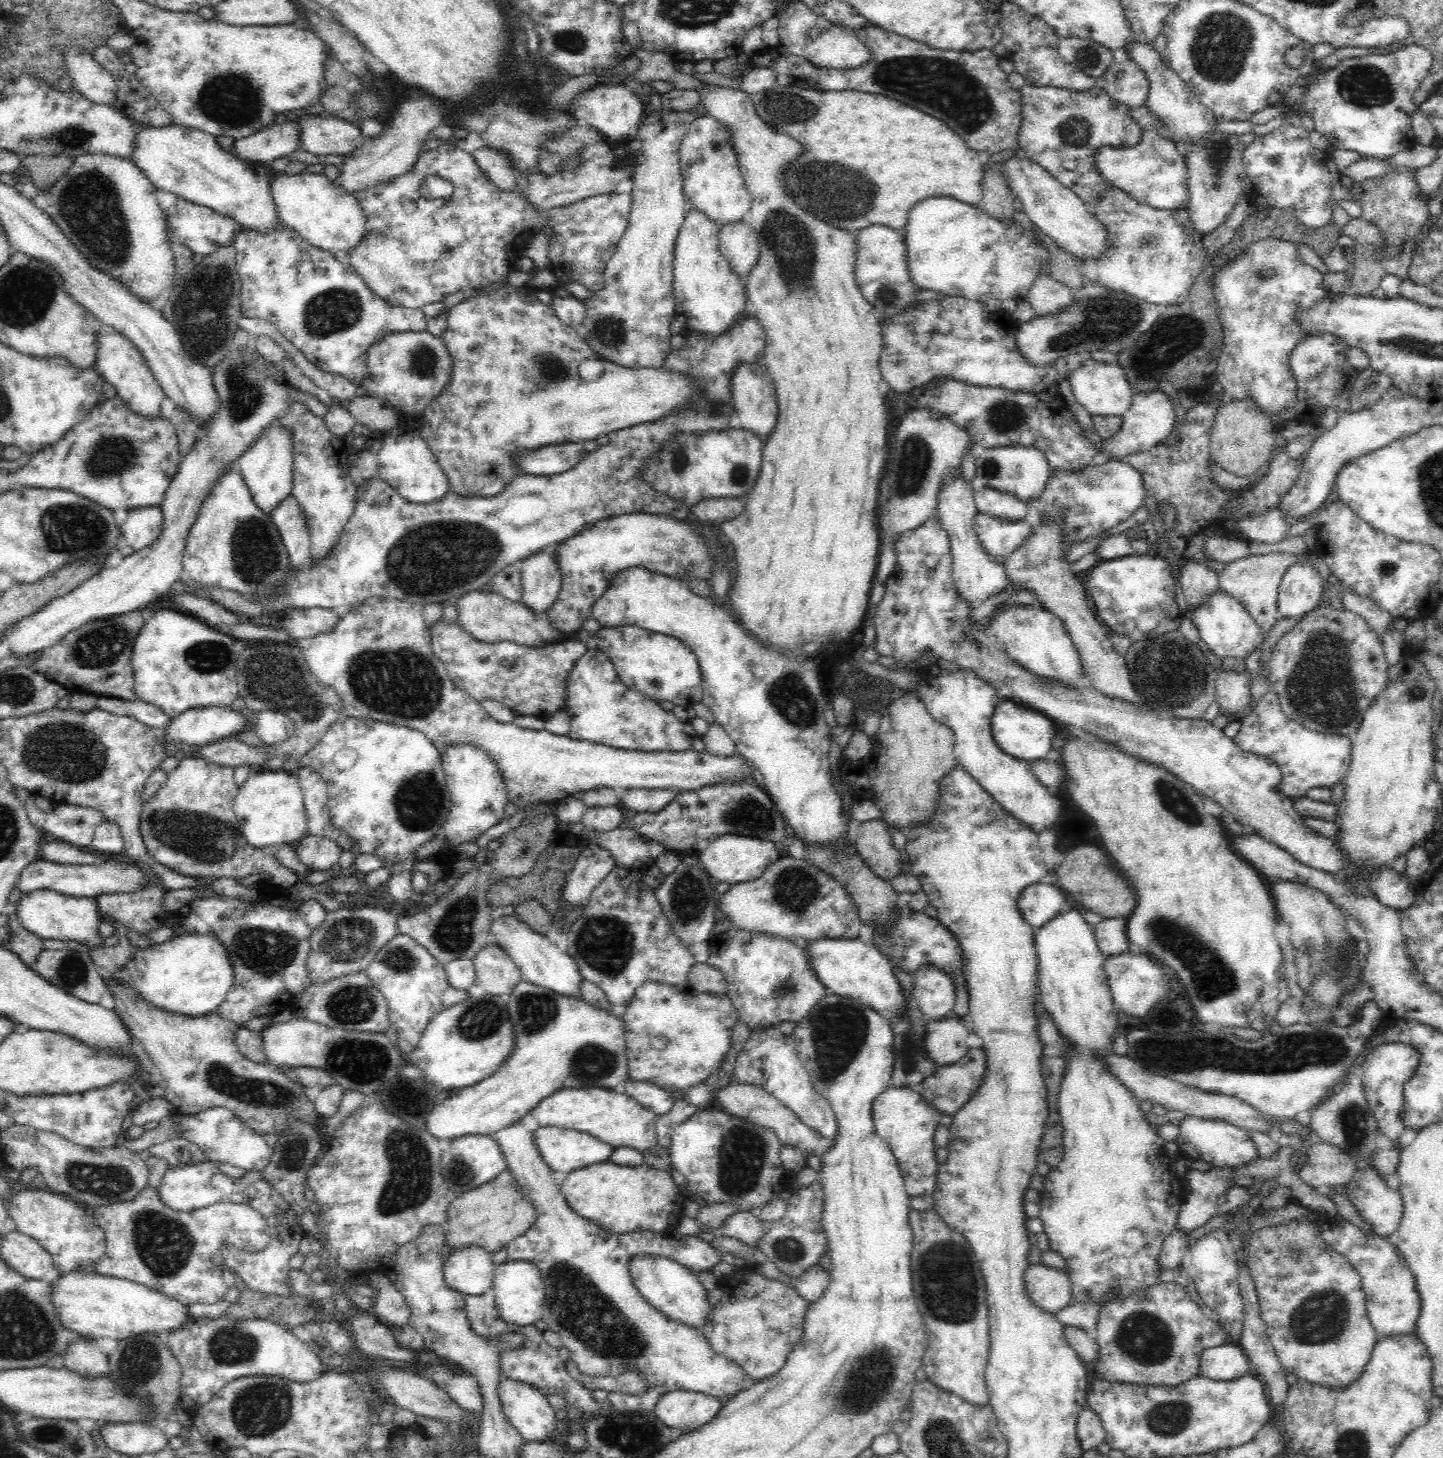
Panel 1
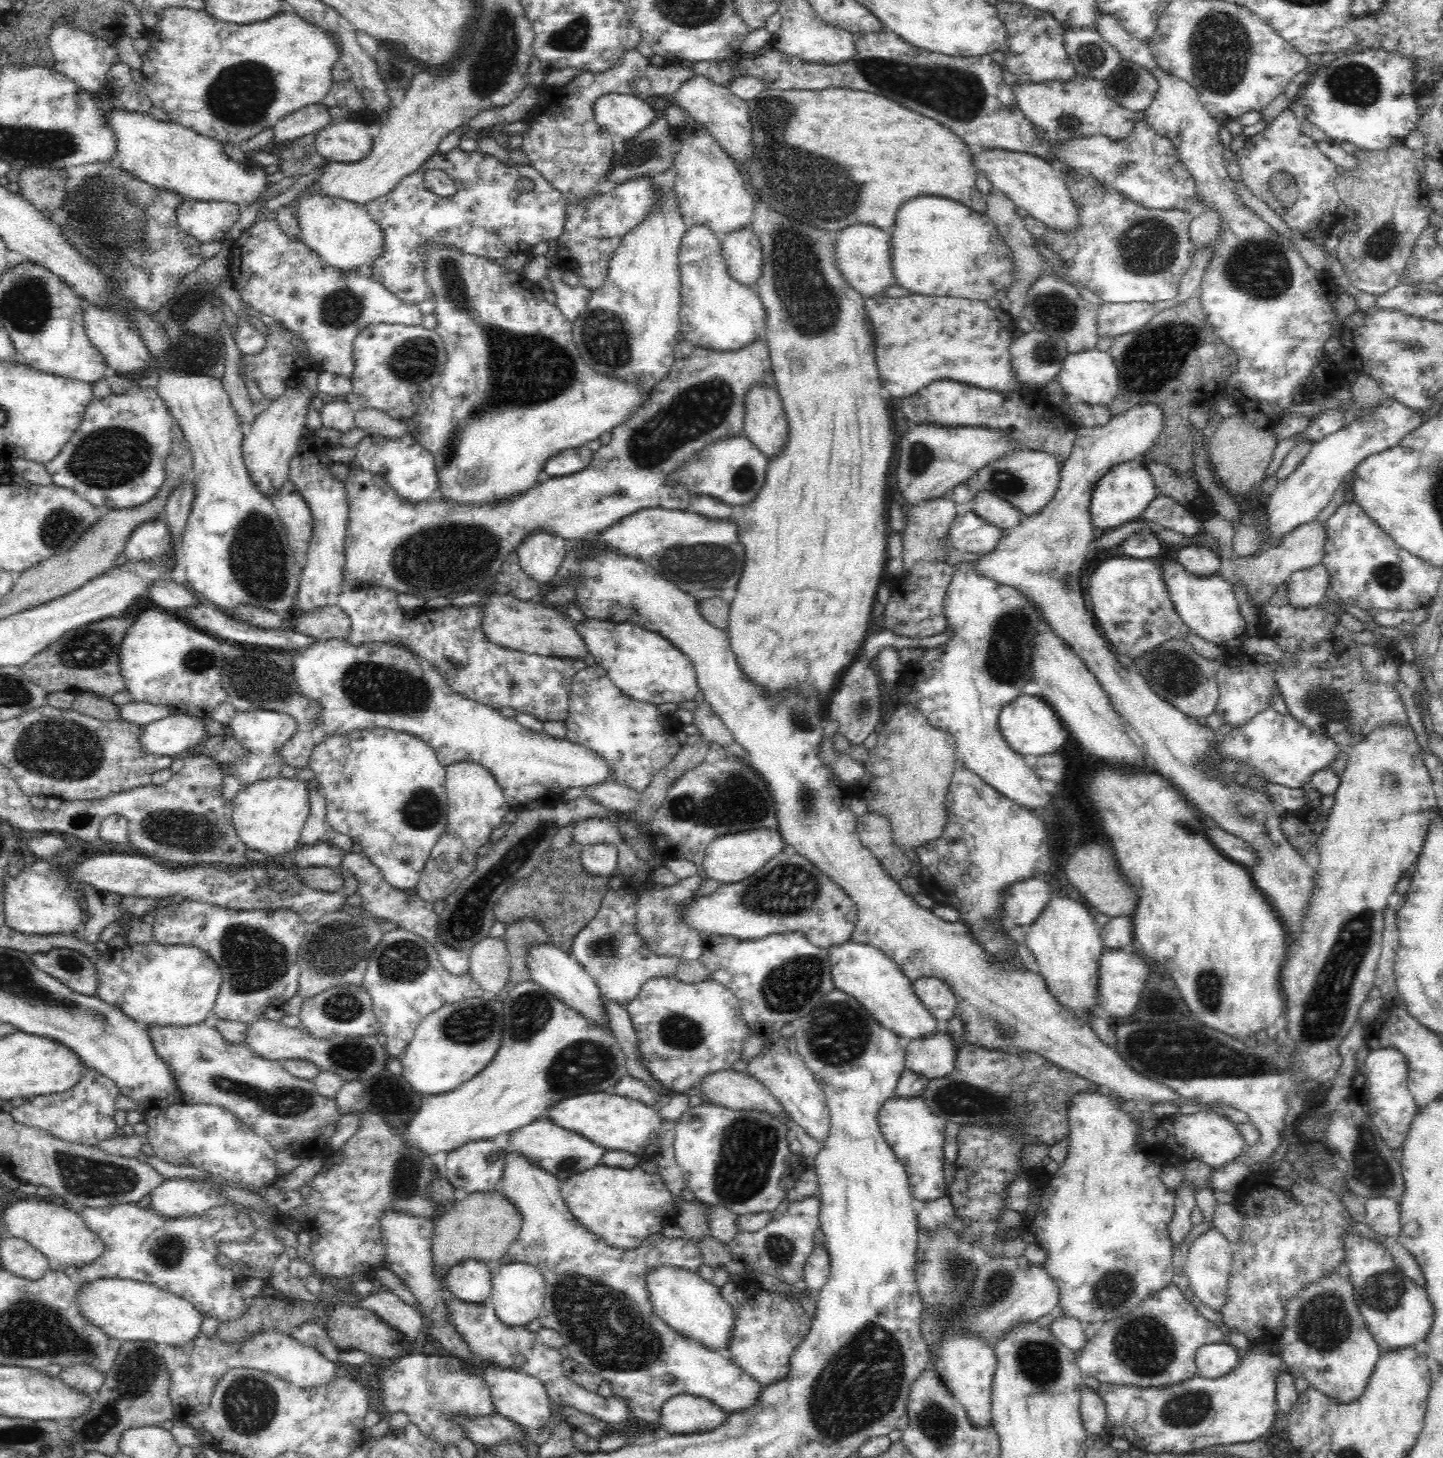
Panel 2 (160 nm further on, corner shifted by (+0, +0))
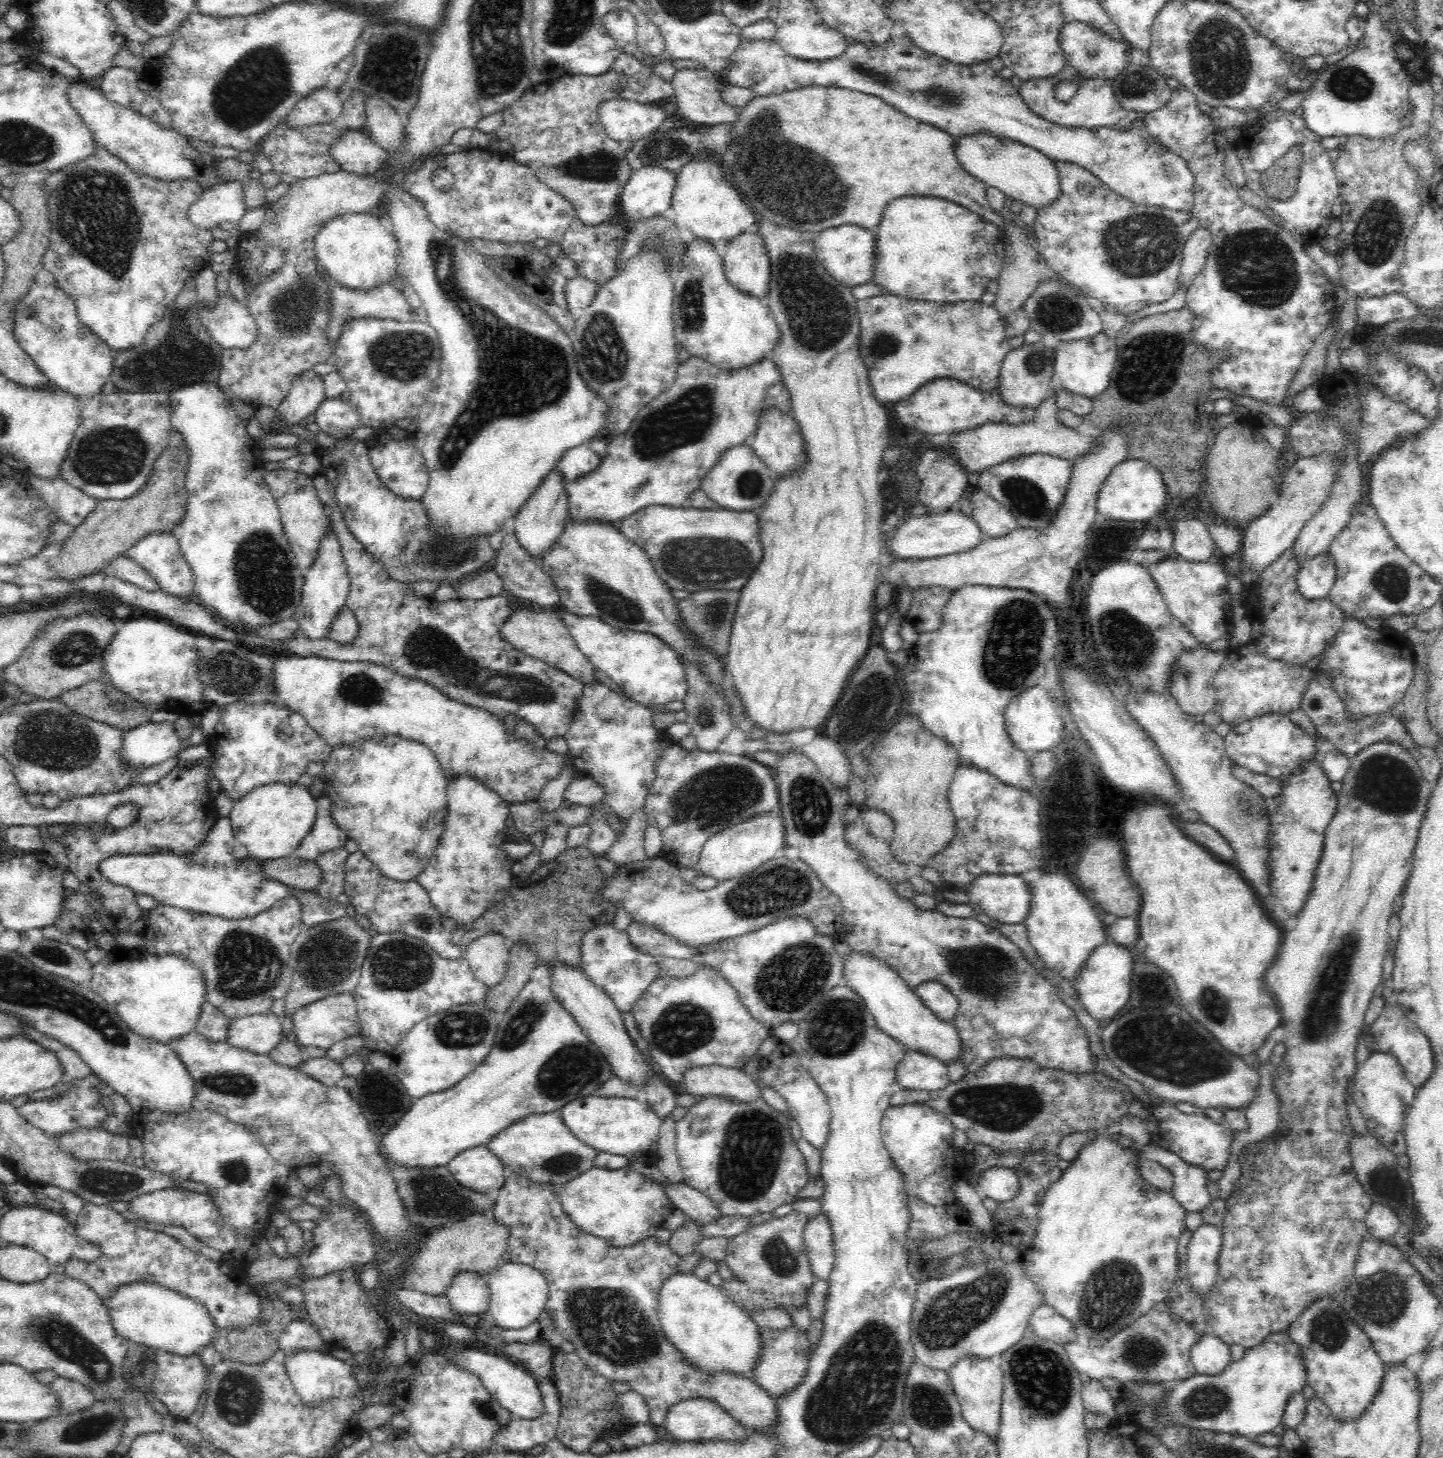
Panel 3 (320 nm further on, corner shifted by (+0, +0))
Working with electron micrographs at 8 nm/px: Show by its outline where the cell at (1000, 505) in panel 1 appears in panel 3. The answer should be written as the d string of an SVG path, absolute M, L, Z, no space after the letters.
M973 487L970 497L971 517L978 525L983 538L1000 538L1017 529L1016 519L1008 508L990 498L984 491Z

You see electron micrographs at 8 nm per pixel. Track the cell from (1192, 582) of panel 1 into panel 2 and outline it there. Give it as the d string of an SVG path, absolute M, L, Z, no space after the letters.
M1180 544L1180 549L1176 549L1176 554L1175 559L1192 574L1212 576L1220 570L1221 558L1218 553L1212 552L1203 546Z

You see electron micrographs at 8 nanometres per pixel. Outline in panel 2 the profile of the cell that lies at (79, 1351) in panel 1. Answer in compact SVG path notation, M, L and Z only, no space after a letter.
M84 1365L64 1367L59 1377L64 1384L91 1399L97 1396L104 1382L104 1377L100 1371Z

